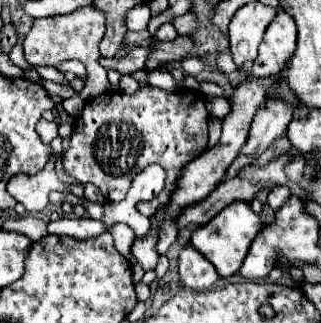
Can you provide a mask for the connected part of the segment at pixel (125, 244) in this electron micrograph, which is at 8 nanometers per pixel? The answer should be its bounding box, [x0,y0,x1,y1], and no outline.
[112,223,136,266]

